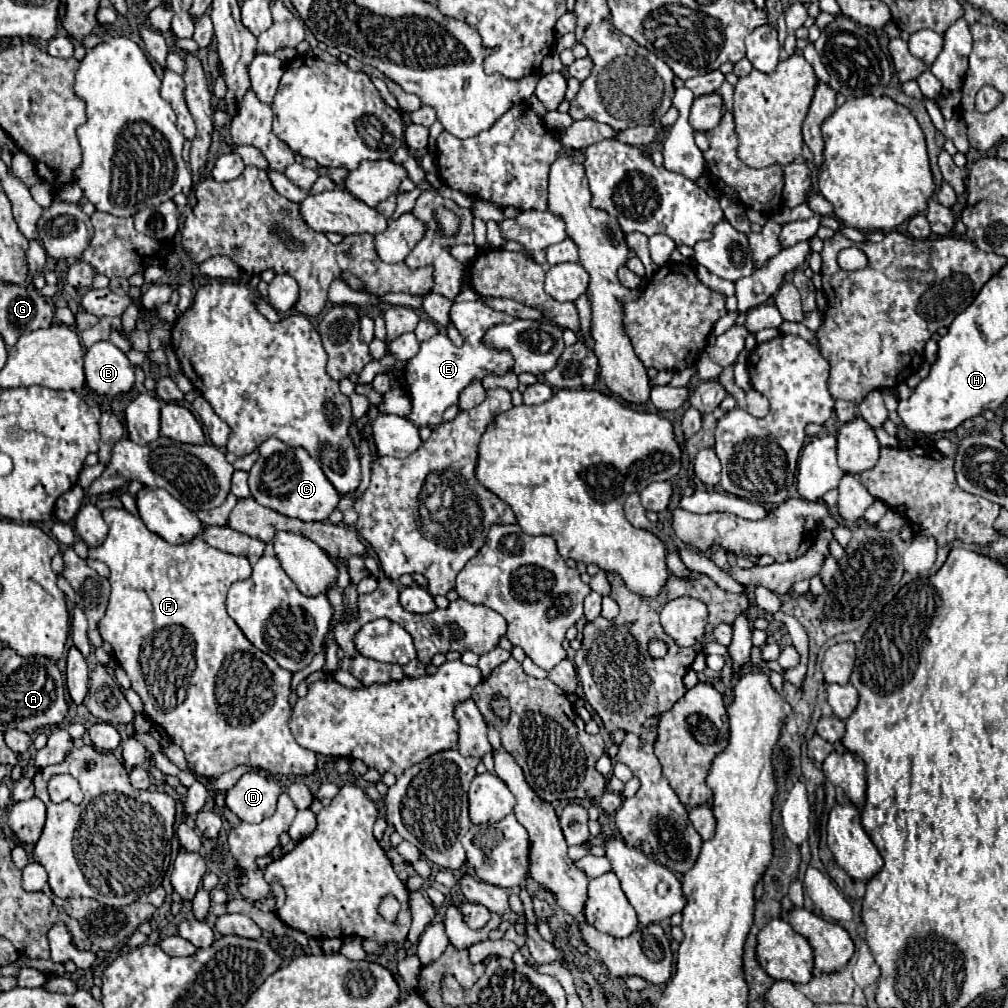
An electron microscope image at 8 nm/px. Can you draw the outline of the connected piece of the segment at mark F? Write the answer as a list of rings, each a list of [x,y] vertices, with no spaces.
[[[107,508],[107,510],[103,510],[103,518],[105,518],[105,522],[109,526],[109,534],[107,534],[107,538],[105,538],[105,542],[101,546],[91,546],[89,552],[87,552],[87,558],[101,560],[111,570],[111,576],[109,576],[111,596],[109,596],[107,614],[99,622],[99,632],[101,632],[103,640],[111,644],[115,660],[127,672],[127,676],[131,680],[131,688],[139,694],[139,698],[143,702],[143,712],[149,716],[149,720],[155,726],[159,726],[159,728],[165,730],[165,734],[169,736],[169,740],[173,744],[177,744],[177,746],[183,748],[189,770],[191,772],[197,772],[201,776],[209,776],[209,778],[215,778],[215,776],[219,776],[219,774],[223,774],[227,770],[233,770],[237,766],[255,766],[255,768],[267,770],[273,776],[277,776],[277,774],[295,774],[295,776],[307,776],[307,774],[311,774],[315,770],[317,758],[315,758],[315,754],[311,750],[305,750],[305,748],[301,748],[295,742],[295,738],[293,738],[293,734],[289,730],[289,724],[287,724],[287,720],[291,716],[291,704],[289,704],[291,672],[279,668],[277,662],[269,654],[257,650],[243,636],[243,632],[239,630],[239,626],[235,624],[235,620],[225,610],[225,596],[227,596],[229,586],[233,582],[237,582],[237,580],[245,580],[245,578],[251,576],[251,564],[249,564],[249,560],[243,558],[243,556],[235,556],[235,554],[221,552],[221,550],[209,546],[203,538],[195,538],[193,542],[179,544],[179,546],[167,544],[161,536],[149,532],[147,526],[141,522],[139,516],[133,516],[127,510],[123,510],[123,508]]]

